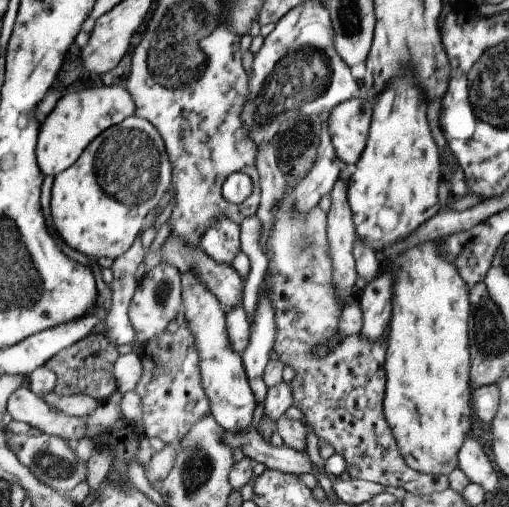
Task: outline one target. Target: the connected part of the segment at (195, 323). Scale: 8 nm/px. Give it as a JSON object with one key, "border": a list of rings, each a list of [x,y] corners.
{"border":[[[190,271],[180,274],[182,287],[182,307],[188,331],[194,335],[194,347],[198,351],[198,368],[202,390],[209,402],[212,419],[226,433],[242,433],[251,428],[256,399],[246,380],[239,352],[228,347],[226,325],[224,325],[224,308],[216,297],[200,285],[200,281]]]}

